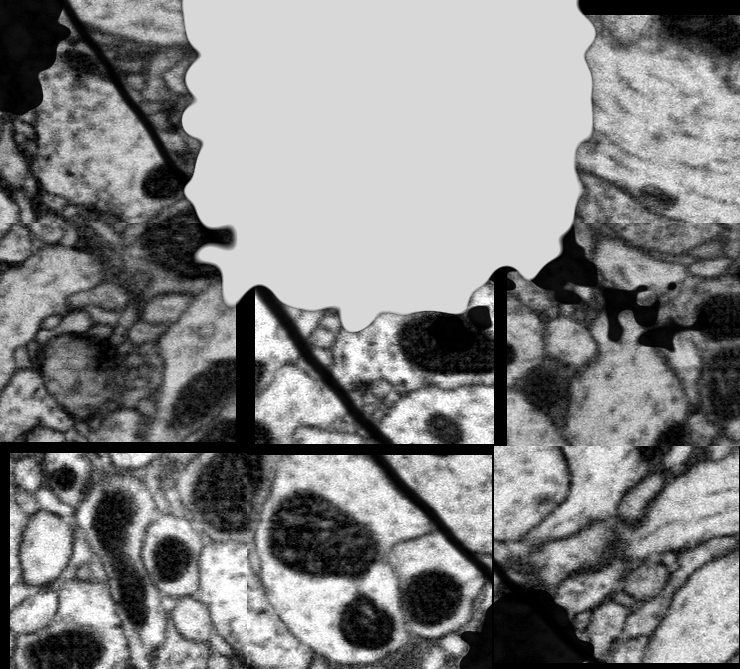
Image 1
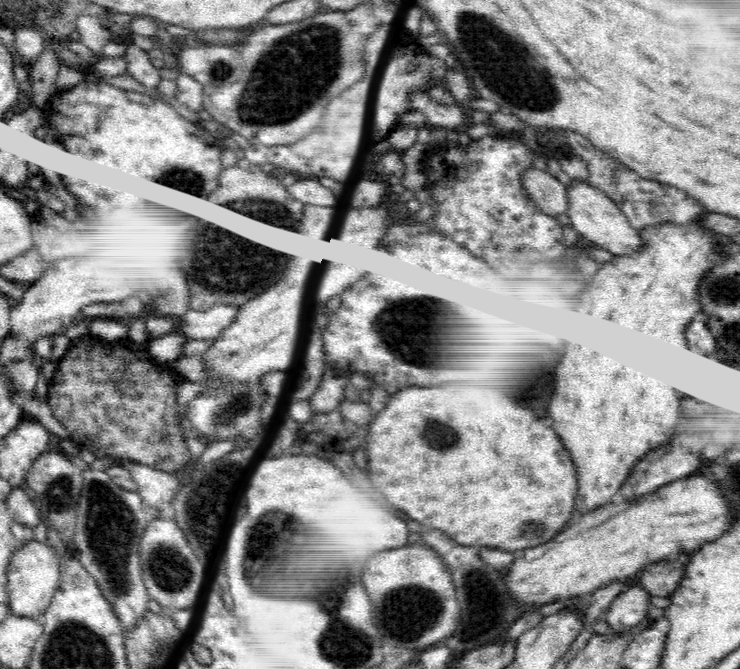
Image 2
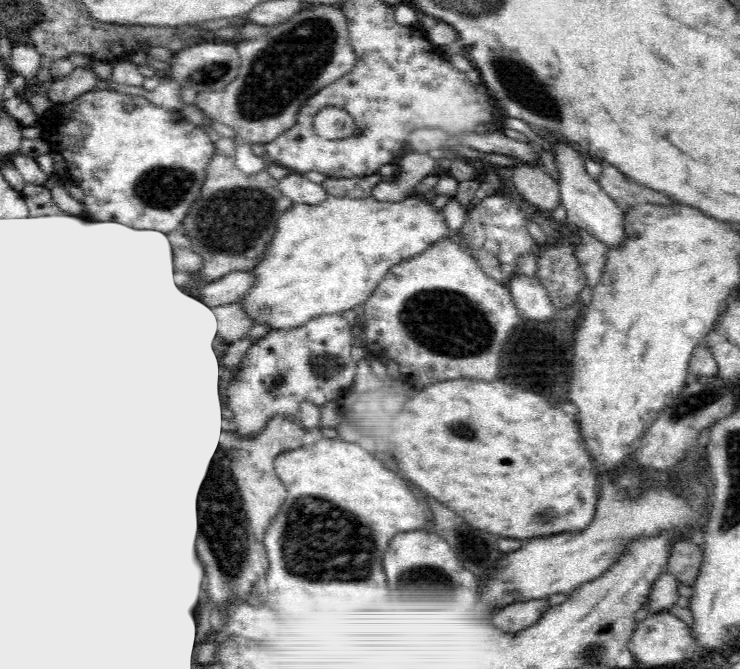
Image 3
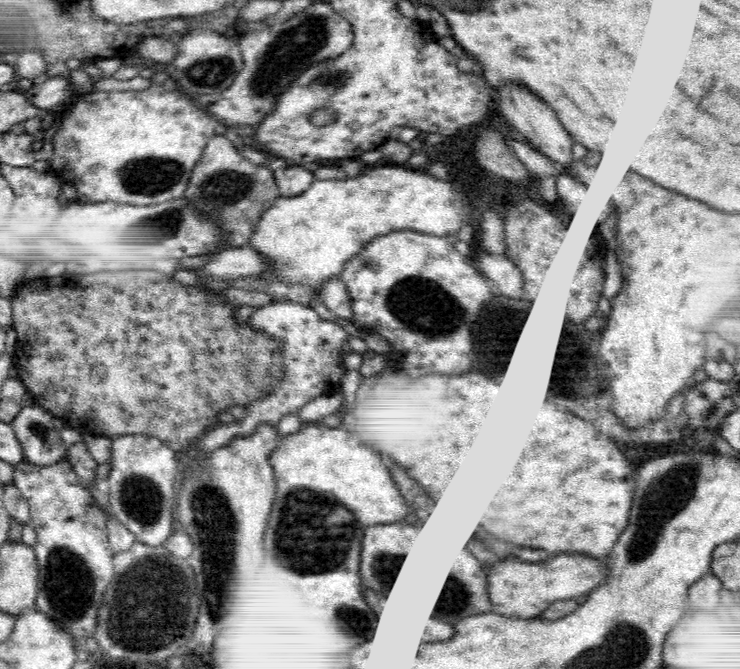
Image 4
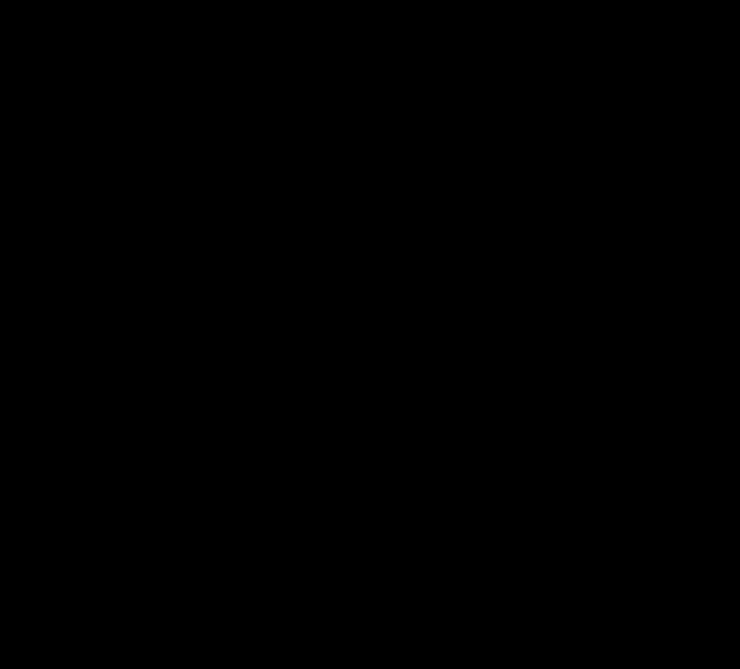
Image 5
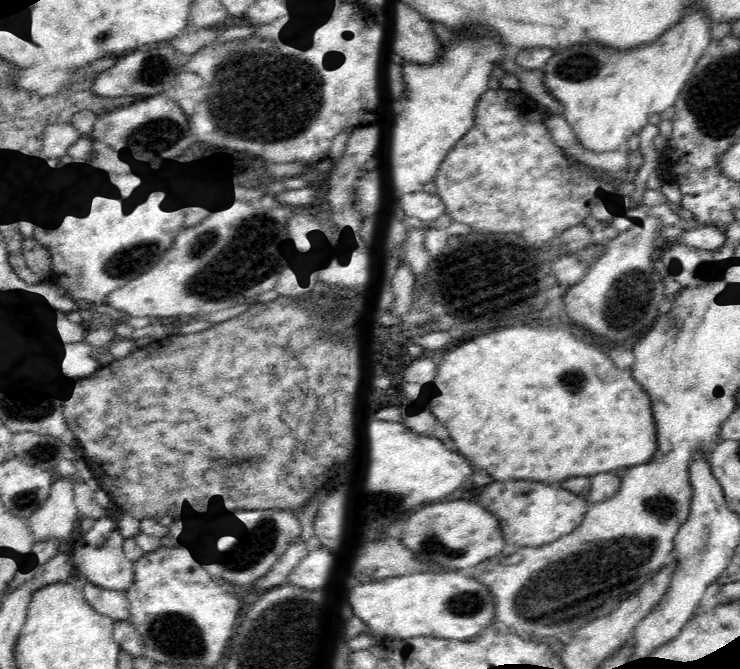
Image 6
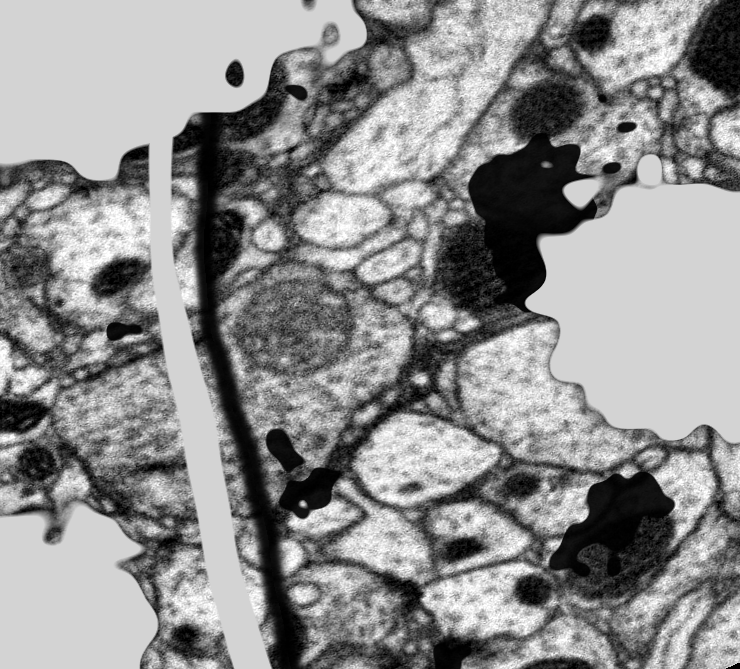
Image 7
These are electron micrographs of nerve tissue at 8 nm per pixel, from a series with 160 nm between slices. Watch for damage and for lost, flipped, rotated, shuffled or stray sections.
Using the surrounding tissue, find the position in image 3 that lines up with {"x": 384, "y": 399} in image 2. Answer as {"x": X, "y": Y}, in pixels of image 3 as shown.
{"x": 404, "y": 393}

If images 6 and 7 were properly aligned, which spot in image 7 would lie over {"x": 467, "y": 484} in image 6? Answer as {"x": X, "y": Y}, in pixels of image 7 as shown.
{"x": 503, "y": 476}

